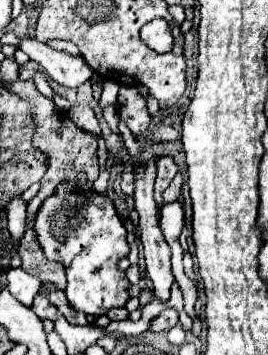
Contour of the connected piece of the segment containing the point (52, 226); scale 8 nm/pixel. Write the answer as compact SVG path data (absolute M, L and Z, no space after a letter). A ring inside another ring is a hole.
M61 182L55 188L55 194L37 210L33 230L43 252L55 250L55 260L65 266L65 294L73 310L101 316L111 308L123 308L127 304L131 298L127 294L129 280L125 272L119 270L119 260L129 254L129 244L125 240L125 226L107 194L91 190L85 198L85 192L71 182ZM59 234L63 234L63 238L57 238Z

